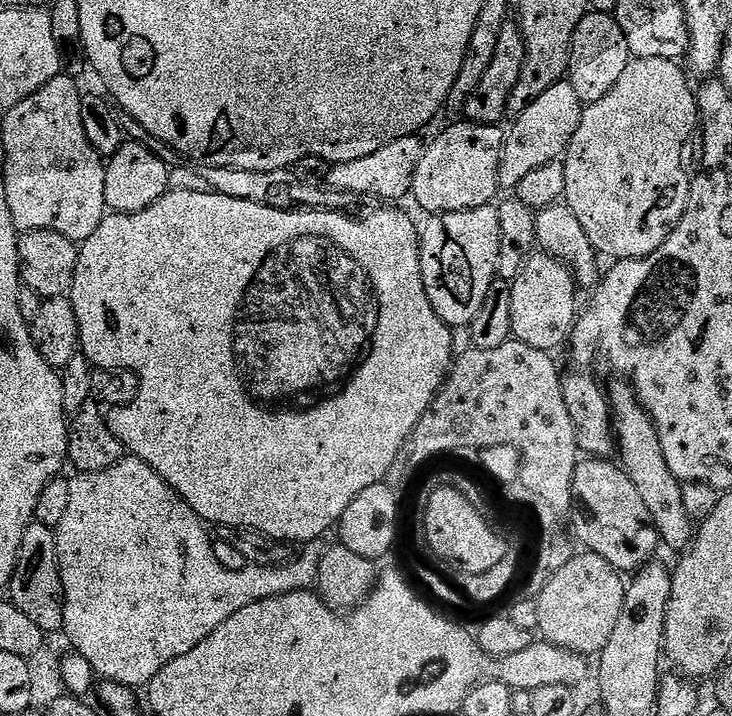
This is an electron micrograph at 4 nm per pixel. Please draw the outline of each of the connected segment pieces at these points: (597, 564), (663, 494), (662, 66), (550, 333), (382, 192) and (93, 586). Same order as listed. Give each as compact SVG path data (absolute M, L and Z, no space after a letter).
M592 551L583 555L576 554L539 594L538 632L549 644L592 658L610 642L610 633L622 614L626 584L610 562Z
M627 382L607 385L608 403L612 406L612 423L616 425L616 447L618 460L625 474L638 486L638 494L642 497L646 510L654 518L654 526L658 530L663 547L687 549L694 539L694 524L688 519L682 506L682 481L670 474L670 466L666 466L666 458L662 454L662 442L658 442L658 430L650 418L650 414L640 404L636 390Z
M637 56L629 59L626 70L622 70L621 76L618 77L618 83L614 85L614 90L610 90L610 94L606 94L606 98L585 107L582 122L578 126L567 152L562 157L566 170L564 200L570 206L570 210L574 210L578 222L582 222L582 230L586 230L590 242L596 247L596 251L601 257L613 256L611 259L619 262L622 260L640 260L644 256L654 254L654 250L661 248L668 235L675 230L676 223L682 218L682 214L686 210L690 175L688 176L687 170L684 169L684 147L687 146L692 132L694 136L697 131L698 113L696 111L696 92L694 88L688 85L689 73L683 67L680 69L680 66L677 61L667 60L666 58L642 58Z
M534 254L528 259L518 278L511 281L511 285L510 318L513 337L526 346L534 346L534 350L549 354L555 353L555 348L560 348L563 344L565 347L578 319L578 285L571 267L547 254Z
M419 135L406 138L394 138L394 142L386 142L382 150L374 150L374 154L366 154L366 158L358 158L354 162L333 164L327 170L329 189L338 192L351 193L353 197L373 196L376 202L400 202L412 190L414 174L418 170L418 162L426 147L425 141L420 141Z
M129 455L114 466L110 466L110 470L82 472L73 477L68 480L70 503L66 514L62 517L60 525L54 529L56 561L60 567L60 581L64 587L64 627L62 632L63 635L68 635L68 640L72 643L71 651L75 655L86 658L86 662L90 662L93 673L101 681L118 682L133 690L143 689L152 683L158 670L162 670L162 666L170 666L170 662L174 662L174 658L182 658L182 654L190 654L190 650L194 650L194 646L198 646L198 642L210 638L210 634L214 634L214 630L218 630L218 626L222 626L222 622L226 622L226 618L234 618L234 614L238 614L238 610L246 610L246 606L250 606L254 602L262 602L266 598L278 598L295 592L306 592L317 587L322 548L316 542L309 543L301 551L305 551L301 556L300 553L293 555L292 559L287 560L285 564L266 566L265 568L257 564L249 564L247 568L237 572L226 570L226 566L222 566L222 562L218 562L218 558L214 558L212 549L214 540L213 537L210 538L204 533L205 521L200 519L200 515L149 464L142 462L137 456Z

